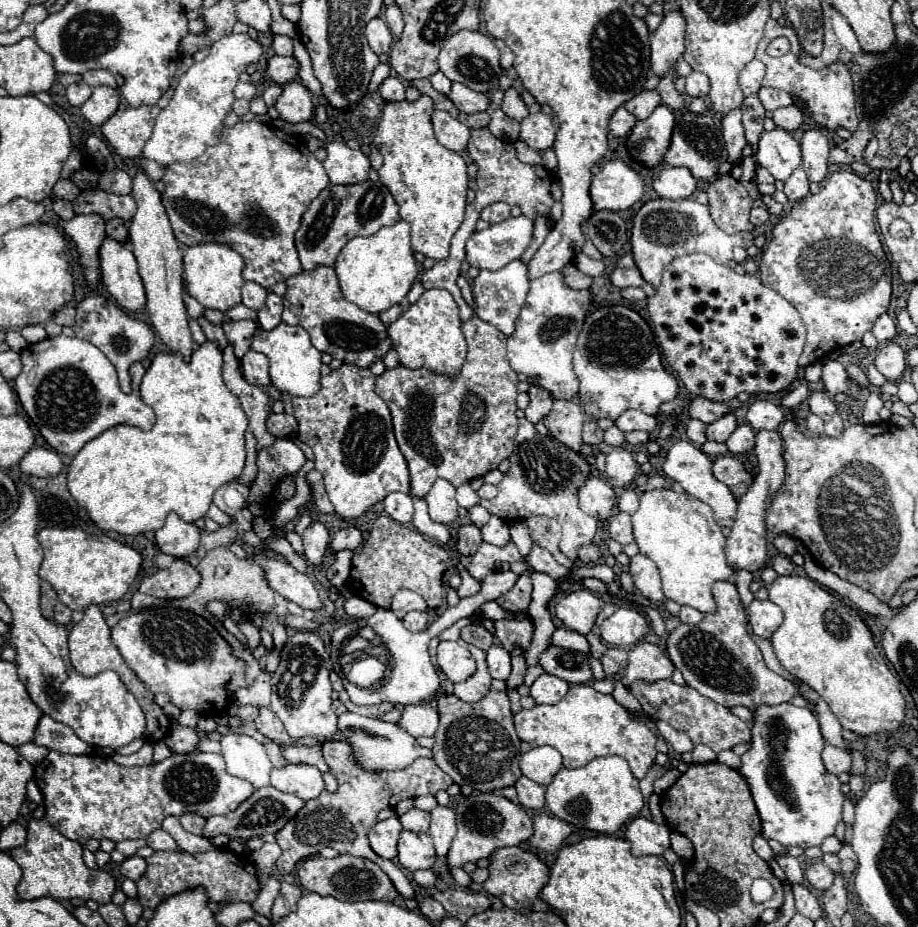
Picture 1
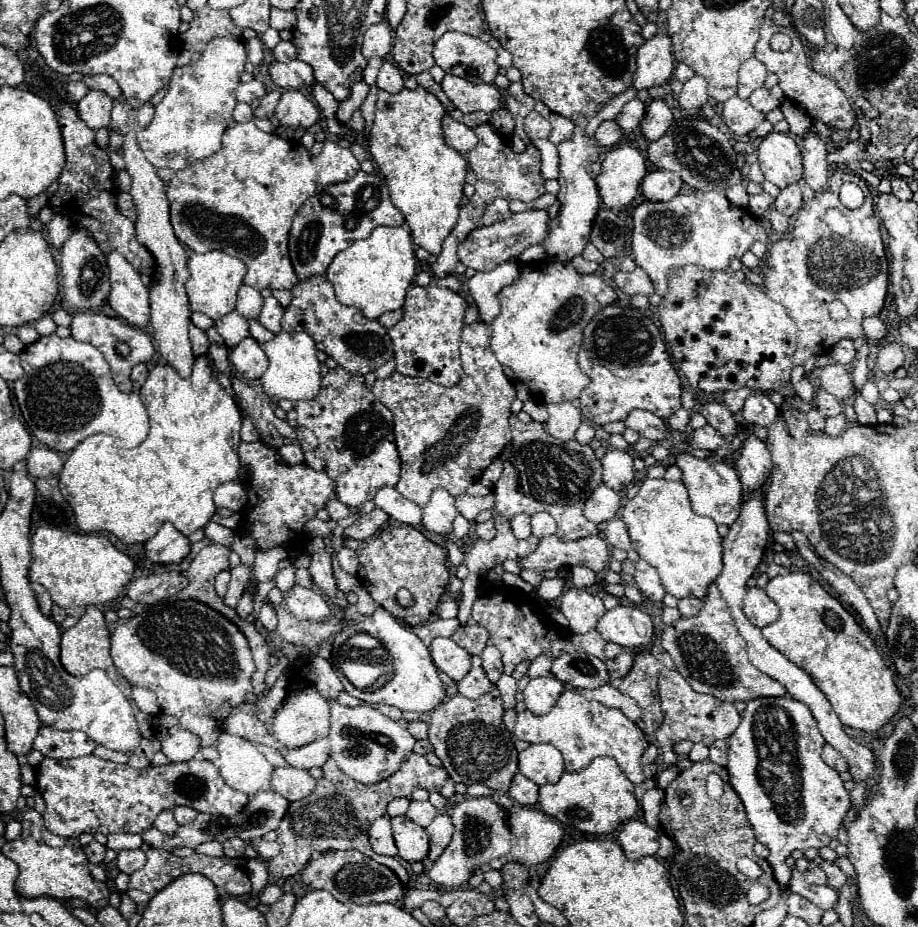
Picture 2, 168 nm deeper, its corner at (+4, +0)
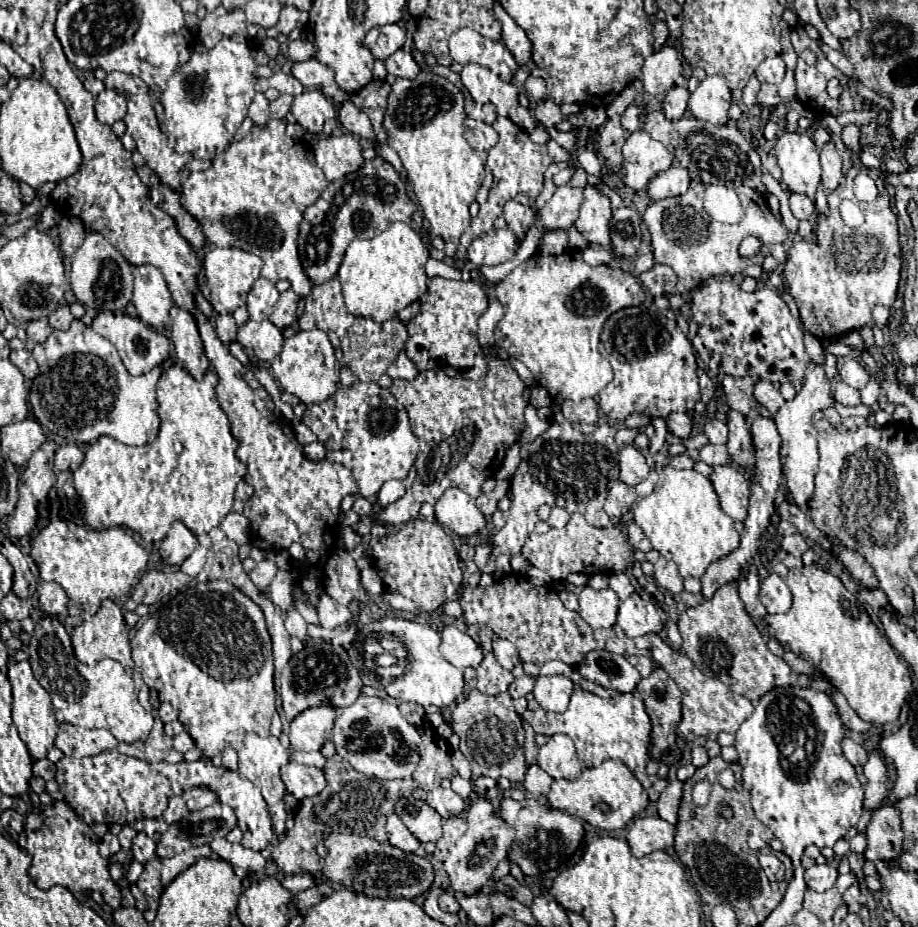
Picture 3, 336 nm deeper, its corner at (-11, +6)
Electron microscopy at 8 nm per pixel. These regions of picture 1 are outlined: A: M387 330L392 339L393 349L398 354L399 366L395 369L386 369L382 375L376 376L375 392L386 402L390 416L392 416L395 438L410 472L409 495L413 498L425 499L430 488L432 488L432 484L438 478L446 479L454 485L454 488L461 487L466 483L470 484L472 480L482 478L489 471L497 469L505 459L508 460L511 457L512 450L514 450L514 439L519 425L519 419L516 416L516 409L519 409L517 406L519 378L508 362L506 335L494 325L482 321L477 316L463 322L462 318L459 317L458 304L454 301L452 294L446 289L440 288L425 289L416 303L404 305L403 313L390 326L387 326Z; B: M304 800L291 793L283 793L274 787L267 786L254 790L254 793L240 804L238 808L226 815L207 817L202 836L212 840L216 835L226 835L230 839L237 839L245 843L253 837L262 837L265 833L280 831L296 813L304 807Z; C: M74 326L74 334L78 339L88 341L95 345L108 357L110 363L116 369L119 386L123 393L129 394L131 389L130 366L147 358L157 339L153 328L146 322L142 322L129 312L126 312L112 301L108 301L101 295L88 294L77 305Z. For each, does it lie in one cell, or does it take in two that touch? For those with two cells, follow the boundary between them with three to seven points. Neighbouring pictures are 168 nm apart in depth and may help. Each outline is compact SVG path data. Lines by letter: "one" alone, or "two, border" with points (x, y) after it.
A: two, border (462, 321), (460, 330), (466, 354), (456, 376), (399, 364)
B: one
C: one

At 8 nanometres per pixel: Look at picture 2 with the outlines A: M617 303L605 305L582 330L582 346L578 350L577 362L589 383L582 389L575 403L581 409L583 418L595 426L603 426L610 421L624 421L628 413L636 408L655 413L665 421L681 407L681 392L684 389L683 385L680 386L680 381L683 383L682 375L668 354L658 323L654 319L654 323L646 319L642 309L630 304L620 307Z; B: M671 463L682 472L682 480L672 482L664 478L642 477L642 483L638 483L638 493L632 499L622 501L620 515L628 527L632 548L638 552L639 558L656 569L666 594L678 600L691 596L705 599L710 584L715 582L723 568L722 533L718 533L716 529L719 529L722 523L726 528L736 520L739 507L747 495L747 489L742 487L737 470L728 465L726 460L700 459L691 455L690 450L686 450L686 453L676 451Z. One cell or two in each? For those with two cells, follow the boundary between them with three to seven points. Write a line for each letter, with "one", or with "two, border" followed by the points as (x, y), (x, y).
A: one
B: two, border (680, 482), (686, 490), (691, 508), (697, 514), (710, 516), (719, 525)

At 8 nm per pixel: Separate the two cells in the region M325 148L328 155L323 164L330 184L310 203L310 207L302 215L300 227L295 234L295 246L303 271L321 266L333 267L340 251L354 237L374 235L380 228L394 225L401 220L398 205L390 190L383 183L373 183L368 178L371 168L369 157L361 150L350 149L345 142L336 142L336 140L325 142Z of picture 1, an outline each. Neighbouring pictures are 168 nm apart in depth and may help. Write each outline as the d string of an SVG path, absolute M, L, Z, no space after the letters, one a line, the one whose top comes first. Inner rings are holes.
M325 142L328 155L323 164L332 185L355 185L366 181L370 159L361 150L350 149L345 142Z
M367 179L355 185L328 184L310 203L296 230L295 246L302 270L333 267L340 251L354 237L374 235L380 228L394 225L400 220L396 200L383 183L373 183Z

